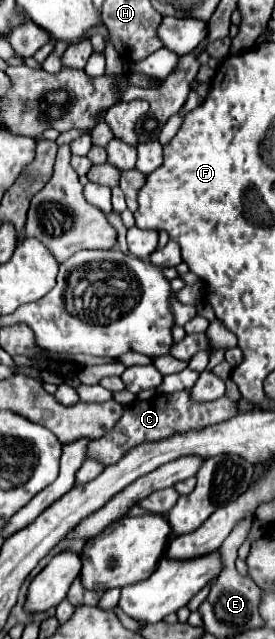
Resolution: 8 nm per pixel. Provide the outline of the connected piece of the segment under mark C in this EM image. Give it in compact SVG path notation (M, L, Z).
M183 389L177 393L159 393L159 397L151 397L151 399L135 399L131 403L125 405L125 411L121 415L121 419L115 423L113 431L109 431L109 435L103 435L101 439L95 439L89 443L87 447L87 459L97 459L101 465L109 467L111 463L117 463L129 449L137 447L139 443L145 441L161 441L161 439L169 439L175 433L185 433L185 431L199 431L211 425L219 425L225 423L229 419L233 419L235 415L239 415L239 407L237 401L229 399L229 397L221 397L209 403L197 403L191 399L191 389Z

